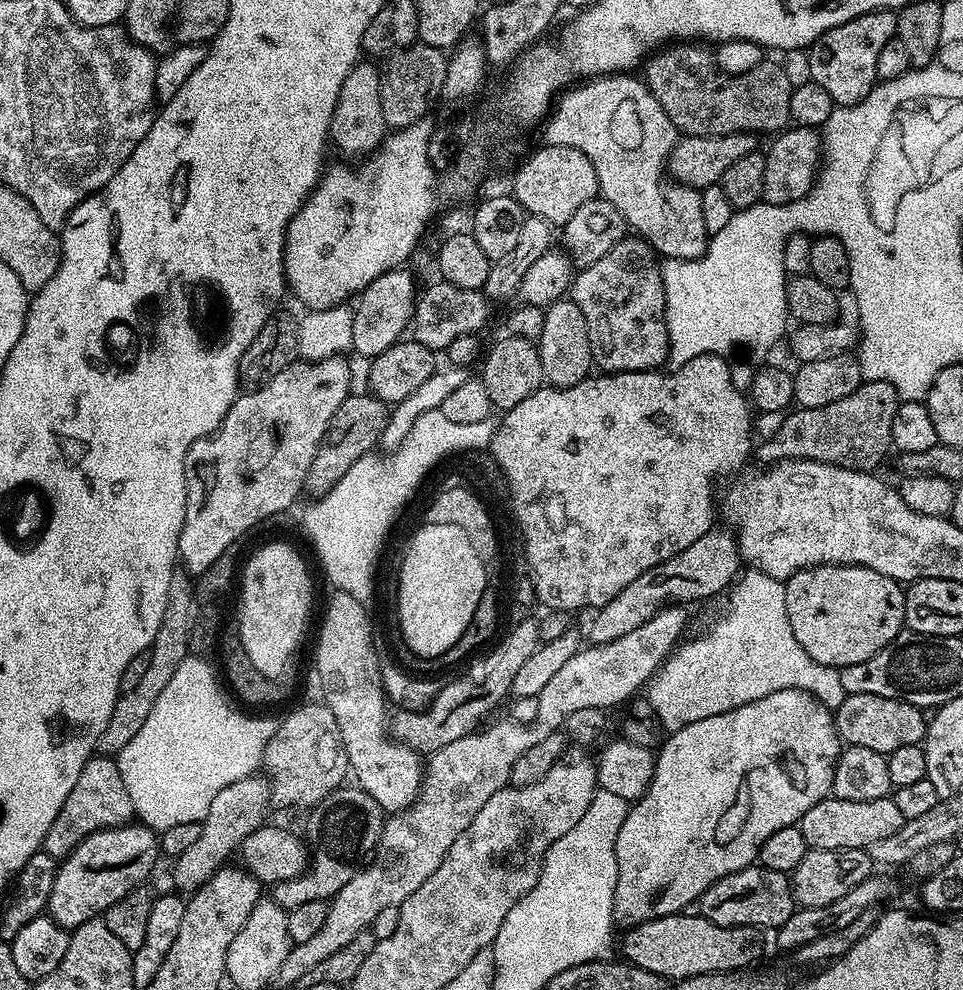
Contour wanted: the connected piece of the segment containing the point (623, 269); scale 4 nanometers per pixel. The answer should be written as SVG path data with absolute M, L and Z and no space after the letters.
M632 234L627 238L618 241L610 250L610 254L606 254L602 258L598 258L598 262L594 262L590 266L579 269L575 273L572 286L570 289L570 299L578 306L578 310L582 310L582 318L586 318L586 326L590 334L590 350L592 351L592 363L601 373L609 372L646 372L656 370L661 367L663 360L667 361L670 356L668 346L668 326L664 322L664 273L661 265L657 260L658 253L640 239L639 236Z

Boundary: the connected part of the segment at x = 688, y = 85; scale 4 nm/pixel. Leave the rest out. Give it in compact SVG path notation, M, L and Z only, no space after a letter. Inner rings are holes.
M680 42L657 51L642 68L642 76L648 89L654 94L658 106L666 110L670 122L674 122L677 133L684 136L725 136L739 132L776 134L789 127L790 94L793 87L790 78L786 78L783 63L765 62L754 66L754 70L746 70L746 74L727 76L714 66L713 53L704 48L707 47L697 46L692 42Z

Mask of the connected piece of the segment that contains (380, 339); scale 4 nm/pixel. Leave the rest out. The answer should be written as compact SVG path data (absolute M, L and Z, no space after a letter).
M407 267L395 268L392 272L382 274L370 282L370 286L362 289L359 296L355 297L352 317L354 330L352 331L353 353L371 358L382 354L382 350L390 350L409 331L412 315L416 309L418 287L416 280L408 273Z

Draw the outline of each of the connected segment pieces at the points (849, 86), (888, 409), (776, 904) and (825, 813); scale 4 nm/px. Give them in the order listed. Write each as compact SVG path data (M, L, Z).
M892 10L862 14L858 18L850 18L850 22L842 22L842 26L834 26L834 30L826 30L807 49L812 83L822 86L822 90L830 94L833 105L862 102L862 98L866 98L878 83L878 53L886 42L894 39L895 34L896 12Z
M869 380L861 383L854 394L838 398L838 402L830 402L830 406L797 407L789 411L783 417L785 420L773 430L772 440L764 440L761 444L759 441L755 459L760 459L759 463L764 466L791 458L817 460L855 472L872 472L887 458L892 448L897 403L896 391L890 382Z
M763 866L743 868L710 886L698 901L699 915L727 928L754 928L775 930L790 918L798 905L792 893L792 881L785 873Z
M888 796L874 798L874 802L846 802L829 798L810 806L806 814L802 814L799 827L802 838L806 838L809 848L818 850L842 850L843 848L862 848L867 850L874 842L882 842L882 838L890 838L890 834L898 834L904 825L898 806Z

